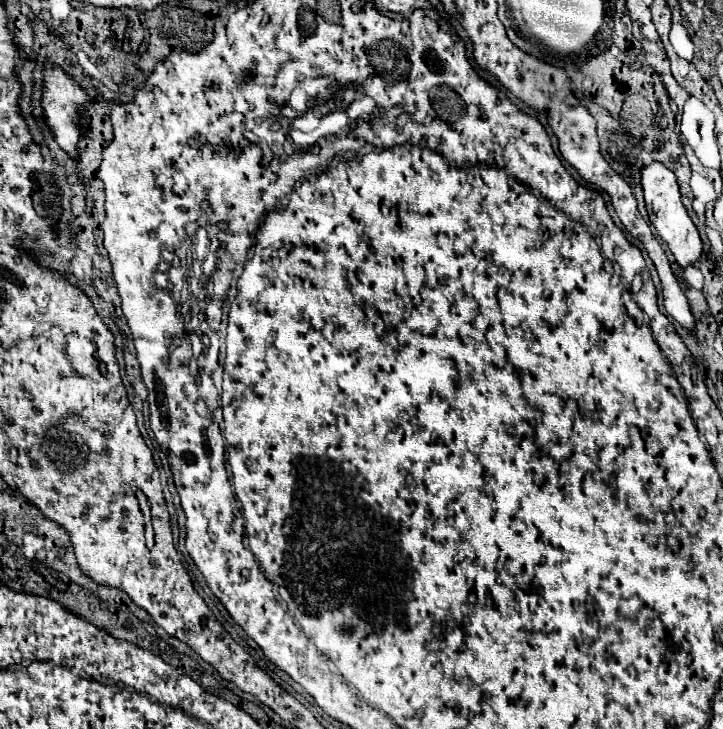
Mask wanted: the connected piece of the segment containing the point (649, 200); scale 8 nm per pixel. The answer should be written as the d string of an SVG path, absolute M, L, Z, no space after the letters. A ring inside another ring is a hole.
M652 162L652 164L644 166L640 170L640 174L642 174L642 188L644 188L646 210L648 210L648 216L650 216L652 226L656 228L658 236L668 244L668 248L672 250L676 262L682 268L694 264L700 258L700 254L702 254L702 242L700 242L700 236L698 236L698 230L696 230L694 222L690 220L690 216L686 214L686 208L682 206L680 190L678 190L674 172L668 170L660 162Z

